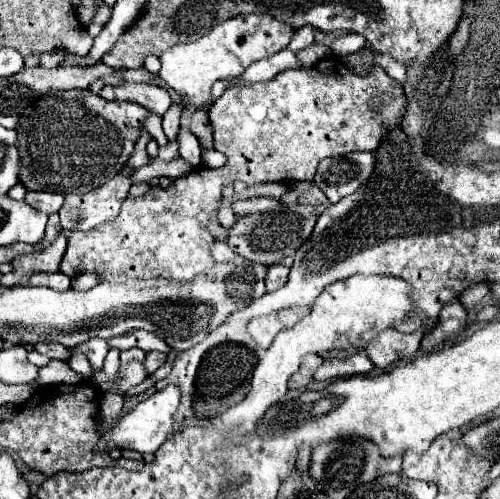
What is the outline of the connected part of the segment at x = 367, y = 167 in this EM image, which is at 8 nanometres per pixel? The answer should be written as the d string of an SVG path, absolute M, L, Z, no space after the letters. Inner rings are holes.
M351 152L343 156L331 156L319 162L313 184L335 204L341 198L353 194L373 172L373 152Z

